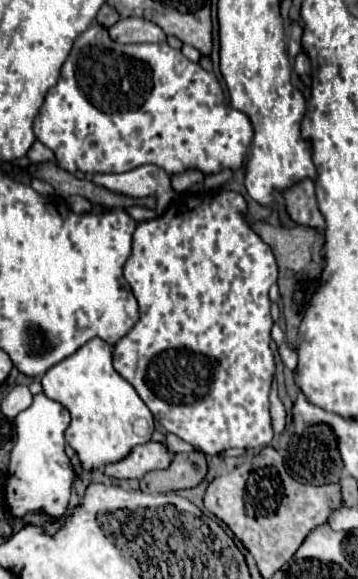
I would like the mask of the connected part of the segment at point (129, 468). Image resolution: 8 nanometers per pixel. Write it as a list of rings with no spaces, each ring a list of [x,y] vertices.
[[[146,442],[142,446],[136,446],[130,456],[126,456],[124,460],[120,462],[114,462],[114,464],[108,464],[104,468],[106,476],[112,476],[112,478],[142,478],[144,474],[152,472],[152,470],[164,470],[168,468],[172,462],[172,456],[166,448],[164,442]]]

